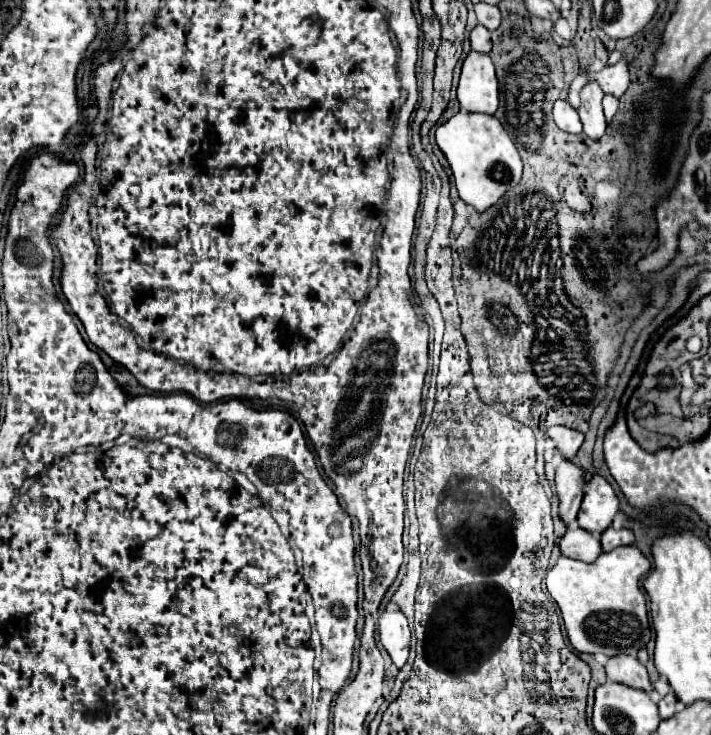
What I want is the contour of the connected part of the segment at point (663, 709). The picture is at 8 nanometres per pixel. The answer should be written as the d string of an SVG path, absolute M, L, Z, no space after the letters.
M669 692L667 696L663 696L659 700L659 714L661 714L661 718L671 718L677 712L677 706L679 706L679 702L675 700L673 692Z

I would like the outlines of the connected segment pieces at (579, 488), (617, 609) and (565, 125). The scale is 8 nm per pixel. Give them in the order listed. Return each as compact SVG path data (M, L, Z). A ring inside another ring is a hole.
M561 460L555 476L555 492L559 496L559 516L569 526L577 520L577 512L583 500L585 472L571 460Z
M621 546L613 552L603 552L593 564L585 564L565 556L557 560L557 564L547 572L547 590L561 610L569 642L577 652L605 654L609 658L619 654L635 656L641 648L647 646L647 642L651 640L651 628L647 618L647 600L641 590L641 582L649 570L651 564L637 546Z
M557 100L553 106L553 118L555 124L571 134L579 134L581 132L581 120L577 110L567 102L567 100Z

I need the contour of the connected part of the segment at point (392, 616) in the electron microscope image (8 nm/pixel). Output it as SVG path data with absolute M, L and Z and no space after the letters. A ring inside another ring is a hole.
M385 610L379 618L379 640L383 648L389 652L393 664L401 670L409 658L409 646L411 646L411 632L407 618L401 610L391 612Z

